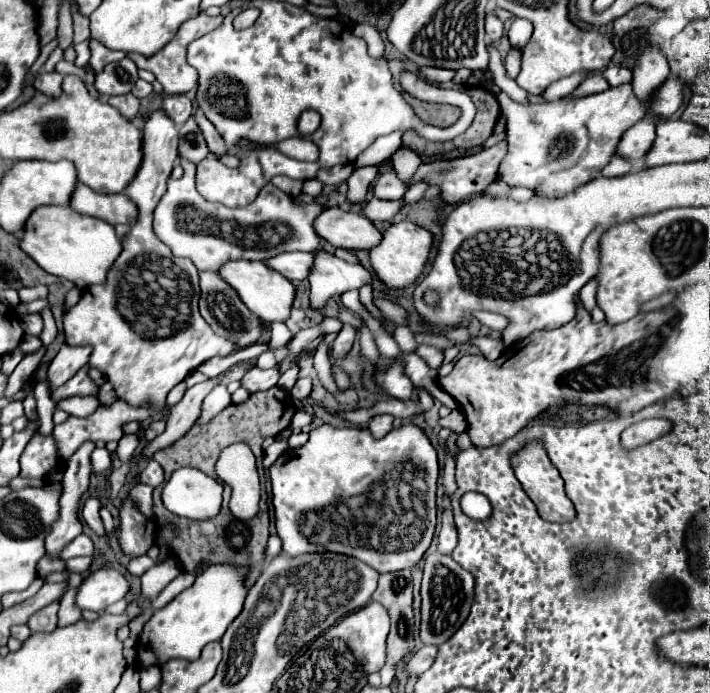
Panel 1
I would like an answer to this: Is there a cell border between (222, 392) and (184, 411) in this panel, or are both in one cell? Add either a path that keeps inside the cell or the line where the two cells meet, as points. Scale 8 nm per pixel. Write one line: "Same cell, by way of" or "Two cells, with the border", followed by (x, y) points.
Two cells, with the border (195, 424), (196, 419), (200, 416), (201, 406), (206, 395), (217, 385)

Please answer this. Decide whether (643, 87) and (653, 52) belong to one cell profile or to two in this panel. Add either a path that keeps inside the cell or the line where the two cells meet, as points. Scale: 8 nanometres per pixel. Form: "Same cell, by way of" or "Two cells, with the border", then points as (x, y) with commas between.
Same cell, by way of (645, 63)

